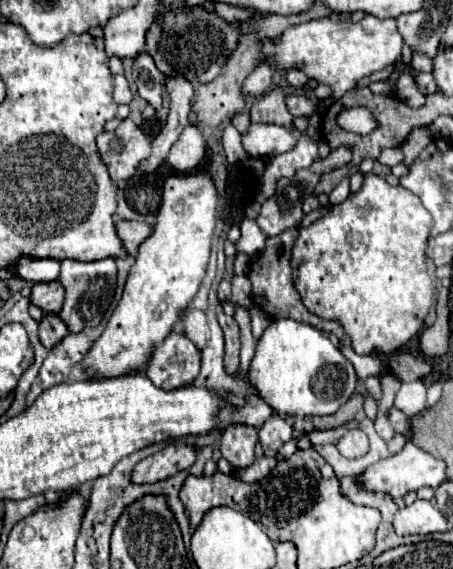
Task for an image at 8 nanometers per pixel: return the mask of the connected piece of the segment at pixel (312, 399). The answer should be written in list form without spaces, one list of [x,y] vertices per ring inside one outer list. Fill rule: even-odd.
[[[272,320],[256,344],[250,380],[258,394],[280,416],[326,416],[350,400],[356,372],[340,350],[318,328],[296,320]]]

